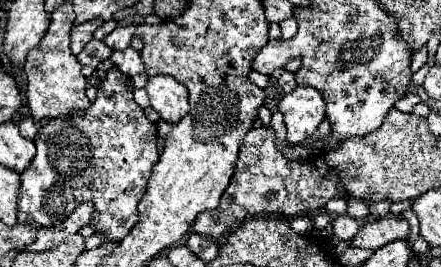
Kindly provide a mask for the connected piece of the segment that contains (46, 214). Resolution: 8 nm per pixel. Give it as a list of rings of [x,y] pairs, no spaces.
[[[113,66],[105,80],[99,84],[95,102],[83,110],[73,112],[67,118],[53,118],[49,120],[35,136],[37,154],[33,162],[21,174],[21,188],[19,188],[19,202],[17,202],[17,218],[19,222],[31,222],[39,226],[55,226],[61,220],[69,218],[73,210],[81,204],[91,200],[93,202],[93,218],[91,226],[97,234],[105,236],[105,242],[119,242],[123,240],[129,230],[137,224],[137,204],[139,198],[147,190],[147,180],[151,176],[153,164],[159,160],[157,152],[157,124],[149,122],[143,108],[133,100],[133,84],[131,78],[125,76],[117,66]]]

